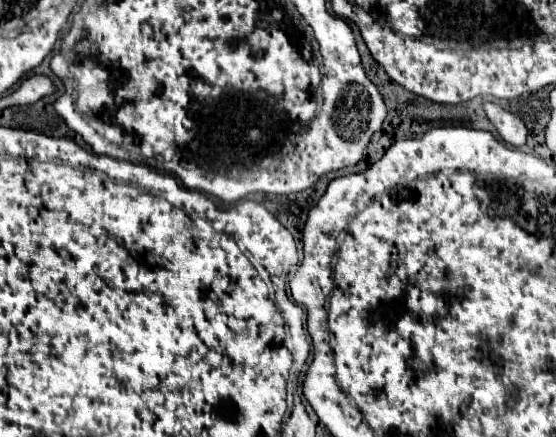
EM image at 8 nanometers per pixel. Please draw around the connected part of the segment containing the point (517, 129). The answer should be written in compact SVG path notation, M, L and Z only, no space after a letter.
M484 103L484 111L488 115L488 119L492 121L492 125L496 127L496 131L500 133L500 137L514 145L514 147L522 147L526 143L526 127L522 123L520 117L516 117L514 113L504 111L500 105L494 103Z

